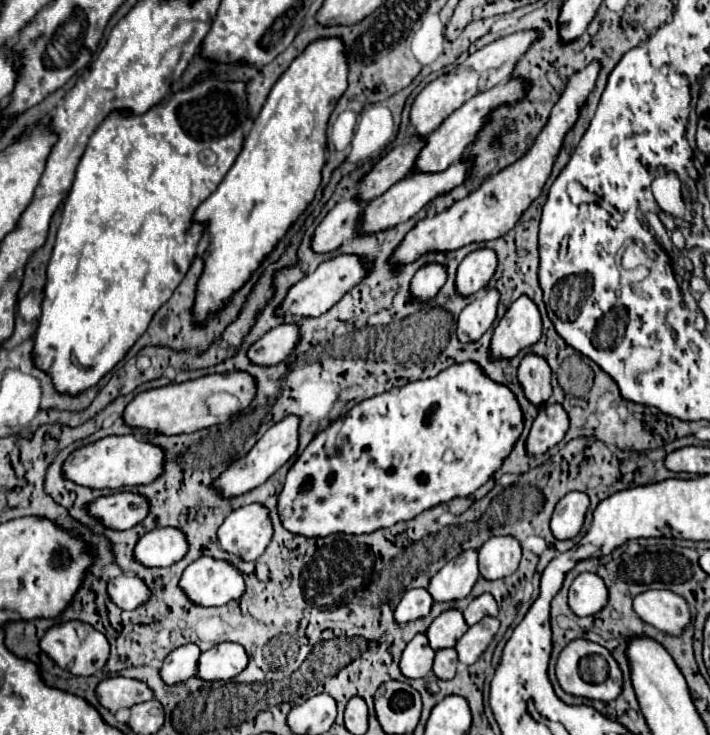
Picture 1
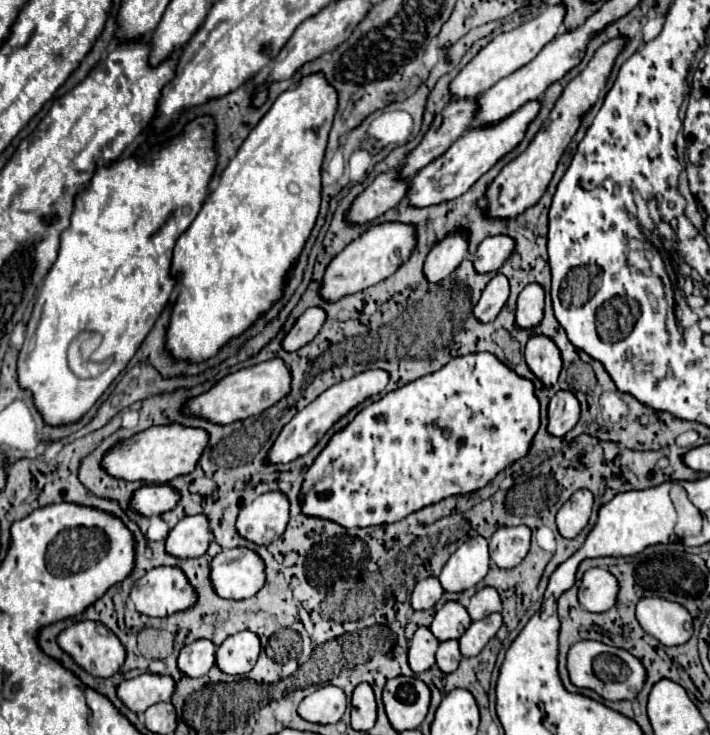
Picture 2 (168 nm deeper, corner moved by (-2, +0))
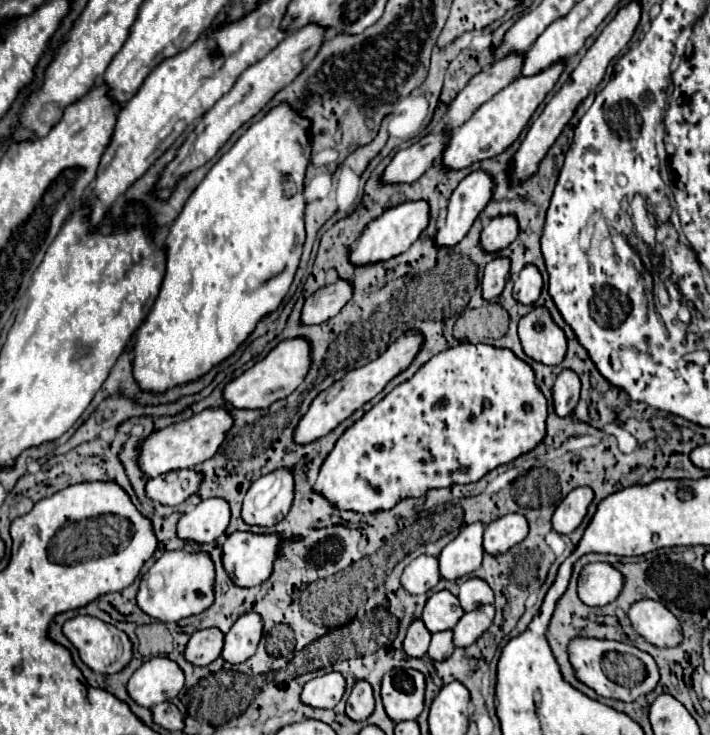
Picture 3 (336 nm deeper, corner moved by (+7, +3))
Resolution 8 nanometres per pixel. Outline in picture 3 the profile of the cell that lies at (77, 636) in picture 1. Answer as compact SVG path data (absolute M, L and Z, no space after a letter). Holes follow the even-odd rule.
M76 615L64 623L64 635L72 641L72 645L78 649L80 659L94 671L94 673L118 673L132 661L132 641L116 629L114 625L108 625L96 617L90 615Z

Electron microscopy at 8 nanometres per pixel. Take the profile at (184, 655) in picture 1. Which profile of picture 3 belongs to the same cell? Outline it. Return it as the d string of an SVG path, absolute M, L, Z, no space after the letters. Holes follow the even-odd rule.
M216 627L202 629L202 631L196 631L188 641L184 657L192 665L208 665L220 657L222 647L224 647L224 633L220 629Z

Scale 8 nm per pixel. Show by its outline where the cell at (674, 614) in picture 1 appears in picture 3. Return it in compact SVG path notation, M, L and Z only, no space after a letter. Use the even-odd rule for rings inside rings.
M636 601L630 607L628 617L636 633L656 647L676 647L682 641L680 621L658 601Z

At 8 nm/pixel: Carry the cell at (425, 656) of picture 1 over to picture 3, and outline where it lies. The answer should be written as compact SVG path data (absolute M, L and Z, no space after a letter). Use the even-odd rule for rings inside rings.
M422 619L412 621L412 625L408 627L408 635L404 639L404 651L410 657L424 657L430 645L430 635L432 633L426 629Z

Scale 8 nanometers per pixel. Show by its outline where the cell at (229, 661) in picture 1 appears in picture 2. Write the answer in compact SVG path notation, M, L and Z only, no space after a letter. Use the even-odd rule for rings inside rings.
M245 630L229 636L215 652L215 666L223 674L247 674L259 656L259 638Z

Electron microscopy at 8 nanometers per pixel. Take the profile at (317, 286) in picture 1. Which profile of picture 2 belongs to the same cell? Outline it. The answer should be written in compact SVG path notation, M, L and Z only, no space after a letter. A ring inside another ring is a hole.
M387 222L371 226L367 232L363 232L357 240L353 240L349 246L345 246L327 266L323 284L319 288L319 298L323 302L337 302L343 296L349 296L353 292L361 292L387 276L391 276L413 252L415 248L415 232L407 224Z

